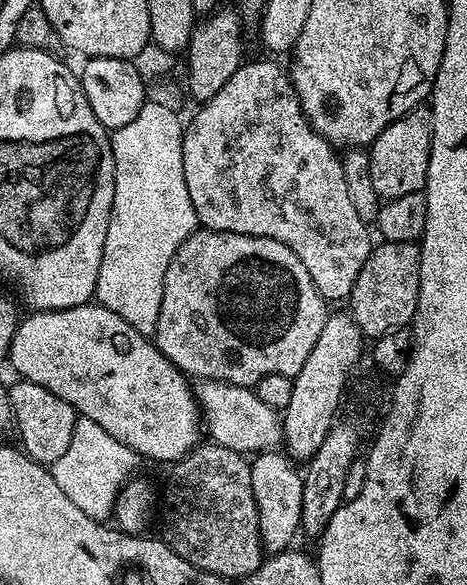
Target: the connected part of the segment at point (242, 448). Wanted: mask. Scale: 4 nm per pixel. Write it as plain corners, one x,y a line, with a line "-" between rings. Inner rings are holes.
200,380
194,386
193,392
199,402
201,421
205,426
206,436
208,433
207,437
212,442
244,455
258,455
283,445
283,423
280,414
273,407
265,407
265,403
261,403
261,399
257,399
254,388
234,385
228,381

